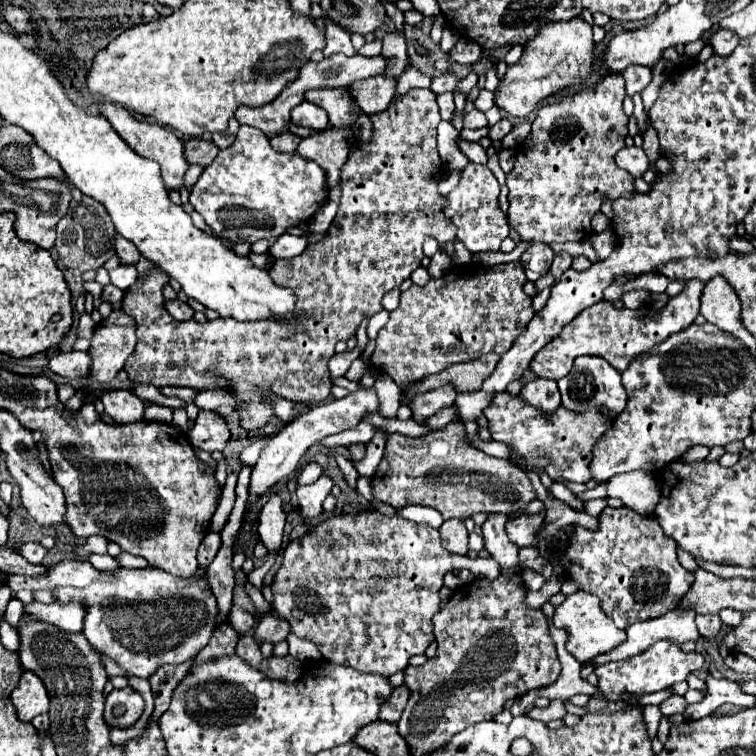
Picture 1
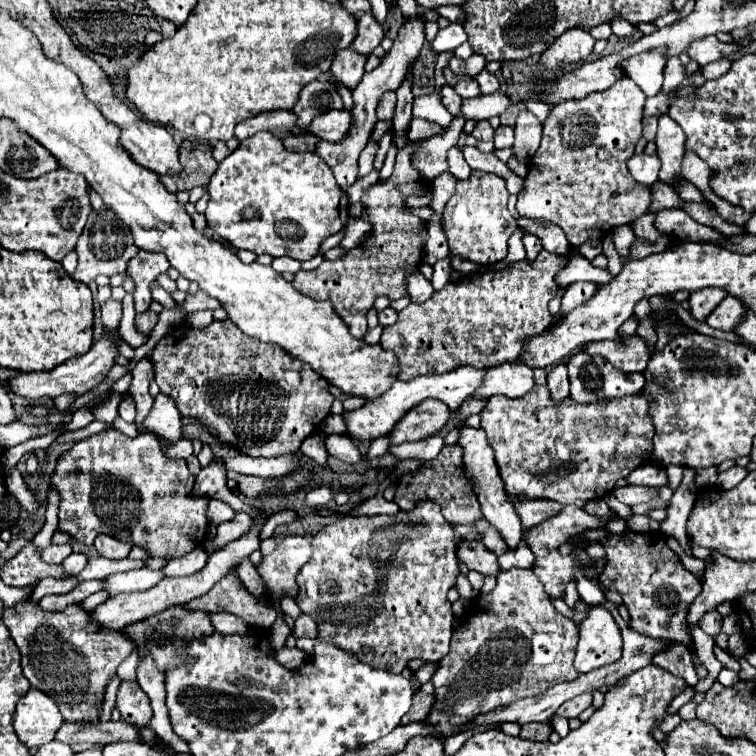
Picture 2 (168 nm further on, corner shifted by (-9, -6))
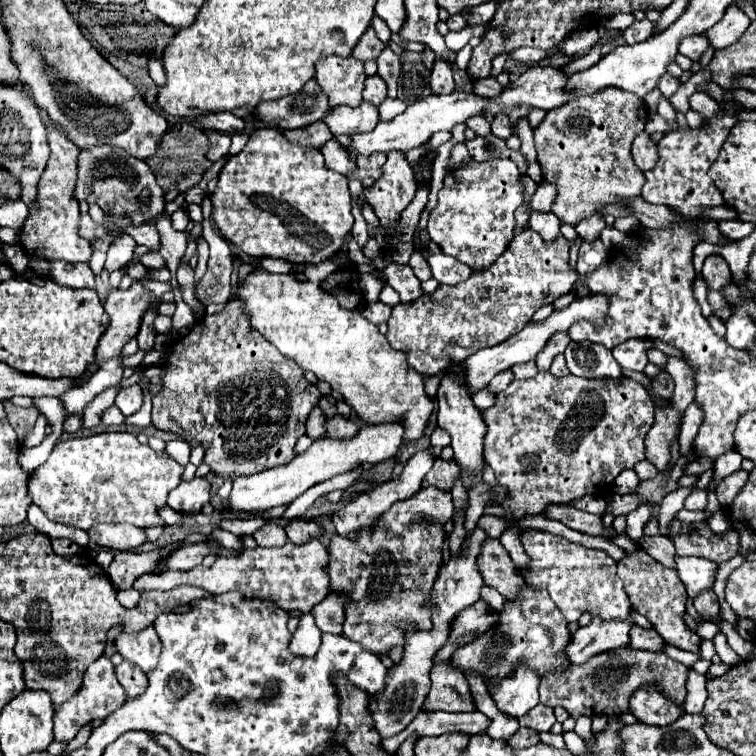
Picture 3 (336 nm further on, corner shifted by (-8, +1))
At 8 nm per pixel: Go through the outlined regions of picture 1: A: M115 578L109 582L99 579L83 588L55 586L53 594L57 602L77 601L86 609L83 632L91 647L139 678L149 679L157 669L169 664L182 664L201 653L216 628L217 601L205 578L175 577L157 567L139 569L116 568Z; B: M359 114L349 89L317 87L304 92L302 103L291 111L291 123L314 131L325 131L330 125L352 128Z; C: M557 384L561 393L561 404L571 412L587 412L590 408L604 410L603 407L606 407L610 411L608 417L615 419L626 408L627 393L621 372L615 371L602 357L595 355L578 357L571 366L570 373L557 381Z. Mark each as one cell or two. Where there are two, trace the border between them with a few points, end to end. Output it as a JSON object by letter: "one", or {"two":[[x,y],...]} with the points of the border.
{"A":"one","B":{"two":[[303,100],[320,106],[327,113],[330,124]]},"C":"one"}

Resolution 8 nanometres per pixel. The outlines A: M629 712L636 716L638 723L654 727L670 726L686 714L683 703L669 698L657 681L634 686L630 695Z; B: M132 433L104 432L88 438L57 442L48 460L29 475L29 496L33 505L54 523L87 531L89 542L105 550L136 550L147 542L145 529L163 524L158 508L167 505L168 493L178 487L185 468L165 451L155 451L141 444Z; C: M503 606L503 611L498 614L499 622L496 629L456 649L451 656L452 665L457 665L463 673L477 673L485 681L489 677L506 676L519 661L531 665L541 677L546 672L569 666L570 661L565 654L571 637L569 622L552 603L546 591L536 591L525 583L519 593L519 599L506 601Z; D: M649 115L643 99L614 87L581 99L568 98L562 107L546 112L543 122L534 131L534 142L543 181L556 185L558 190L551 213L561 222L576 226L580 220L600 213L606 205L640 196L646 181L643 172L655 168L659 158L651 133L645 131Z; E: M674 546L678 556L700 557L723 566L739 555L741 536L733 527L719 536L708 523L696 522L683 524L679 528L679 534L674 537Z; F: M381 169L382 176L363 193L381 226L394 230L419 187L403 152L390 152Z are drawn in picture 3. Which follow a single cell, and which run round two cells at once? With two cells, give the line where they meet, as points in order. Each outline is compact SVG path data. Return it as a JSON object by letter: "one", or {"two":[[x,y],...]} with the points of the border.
{"A":"one","B":{"two":[[144,529],[126,522],[100,522],[86,530]]},"C":"one","D":{"two":[[644,131],[632,141],[630,148],[632,159],[642,173]]},"E":"one","F":"one"}

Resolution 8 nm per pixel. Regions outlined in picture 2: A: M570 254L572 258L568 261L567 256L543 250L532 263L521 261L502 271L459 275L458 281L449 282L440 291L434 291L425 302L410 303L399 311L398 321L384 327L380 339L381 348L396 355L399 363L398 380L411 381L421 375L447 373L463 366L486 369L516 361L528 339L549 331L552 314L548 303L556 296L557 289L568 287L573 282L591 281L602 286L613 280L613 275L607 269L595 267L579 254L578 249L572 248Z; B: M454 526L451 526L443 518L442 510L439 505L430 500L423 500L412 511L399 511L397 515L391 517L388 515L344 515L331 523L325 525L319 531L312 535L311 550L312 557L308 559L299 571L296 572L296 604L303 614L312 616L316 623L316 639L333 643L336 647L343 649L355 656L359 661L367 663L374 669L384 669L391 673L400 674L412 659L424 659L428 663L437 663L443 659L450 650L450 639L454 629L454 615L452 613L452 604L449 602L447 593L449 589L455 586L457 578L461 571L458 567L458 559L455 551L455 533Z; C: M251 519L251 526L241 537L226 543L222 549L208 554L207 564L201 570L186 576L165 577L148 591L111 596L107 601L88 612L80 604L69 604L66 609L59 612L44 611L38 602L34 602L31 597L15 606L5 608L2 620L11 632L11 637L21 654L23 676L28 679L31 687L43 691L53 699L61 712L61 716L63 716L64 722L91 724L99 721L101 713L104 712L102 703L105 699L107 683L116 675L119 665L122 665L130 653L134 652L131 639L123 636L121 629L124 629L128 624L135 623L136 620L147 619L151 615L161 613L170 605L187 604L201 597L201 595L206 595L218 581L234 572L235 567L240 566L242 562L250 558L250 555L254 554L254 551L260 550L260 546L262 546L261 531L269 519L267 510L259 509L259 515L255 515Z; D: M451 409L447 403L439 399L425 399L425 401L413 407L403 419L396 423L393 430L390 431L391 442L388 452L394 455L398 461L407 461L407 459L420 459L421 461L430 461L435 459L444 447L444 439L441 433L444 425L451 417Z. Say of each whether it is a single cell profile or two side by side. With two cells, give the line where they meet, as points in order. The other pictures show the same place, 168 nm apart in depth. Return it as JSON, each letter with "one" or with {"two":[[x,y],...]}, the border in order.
{"A":{"two":[[568,261],[553,278],[559,287]]},"B":"one","C":{"two":[[88,612],[87,615],[100,626],[112,630],[120,630]]},"D":{"two":[[440,433],[435,433],[417,441],[390,444]]}}

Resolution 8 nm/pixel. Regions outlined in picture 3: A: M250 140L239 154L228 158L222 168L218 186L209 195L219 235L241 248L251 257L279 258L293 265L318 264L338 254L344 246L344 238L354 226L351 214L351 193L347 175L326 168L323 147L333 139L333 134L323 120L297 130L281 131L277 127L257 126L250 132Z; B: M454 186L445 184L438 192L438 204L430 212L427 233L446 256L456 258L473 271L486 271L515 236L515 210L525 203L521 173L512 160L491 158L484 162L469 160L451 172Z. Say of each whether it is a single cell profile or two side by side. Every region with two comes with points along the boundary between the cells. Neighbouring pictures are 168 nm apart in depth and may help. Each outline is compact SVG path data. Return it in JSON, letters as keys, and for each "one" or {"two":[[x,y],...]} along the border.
{"A":{"two":[[283,131],[283,134],[292,143],[317,147],[321,150]]},"B":"one"}

